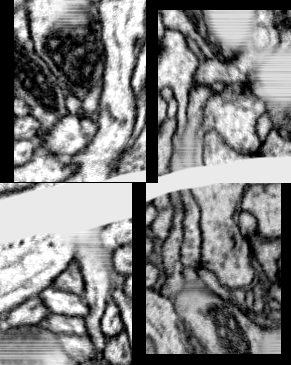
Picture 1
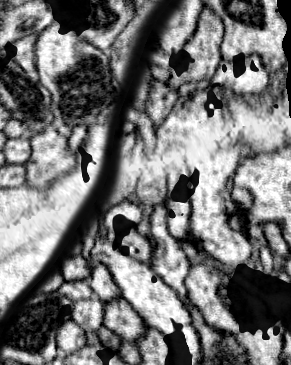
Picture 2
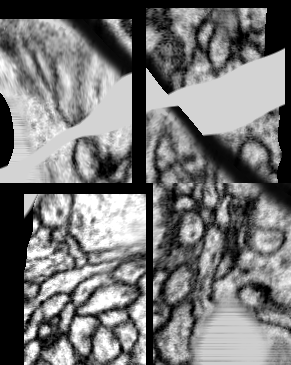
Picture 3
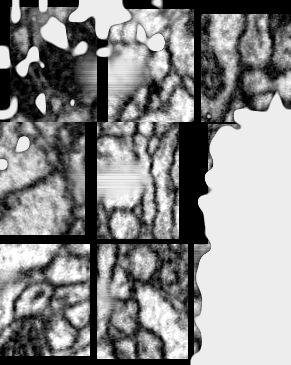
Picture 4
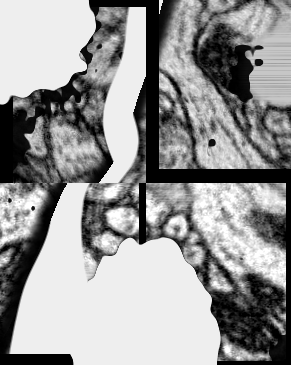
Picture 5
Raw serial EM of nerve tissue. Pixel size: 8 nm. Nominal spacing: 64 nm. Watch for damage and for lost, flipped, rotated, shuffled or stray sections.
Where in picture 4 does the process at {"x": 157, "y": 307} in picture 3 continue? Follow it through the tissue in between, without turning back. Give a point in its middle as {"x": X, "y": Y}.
{"x": 125, "y": 316}

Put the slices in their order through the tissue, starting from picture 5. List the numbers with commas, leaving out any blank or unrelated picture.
5, 2, 1, 4, 3

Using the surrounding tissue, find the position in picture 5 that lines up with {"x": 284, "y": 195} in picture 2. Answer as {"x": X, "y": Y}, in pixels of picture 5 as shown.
{"x": 6, "y": 209}

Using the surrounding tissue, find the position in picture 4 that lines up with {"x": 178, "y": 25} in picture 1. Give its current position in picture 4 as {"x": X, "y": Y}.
{"x": 186, "y": 75}

